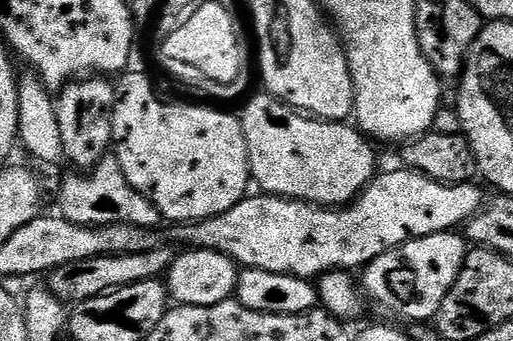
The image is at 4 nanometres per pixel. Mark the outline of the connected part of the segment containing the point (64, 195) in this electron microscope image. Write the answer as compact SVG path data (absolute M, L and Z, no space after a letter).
M107 154L89 174L74 175L78 176L66 176L61 181L62 189L58 192L58 200L62 203L60 212L65 219L77 224L131 224L153 229L163 223L164 217L157 206L124 178L117 156Z

